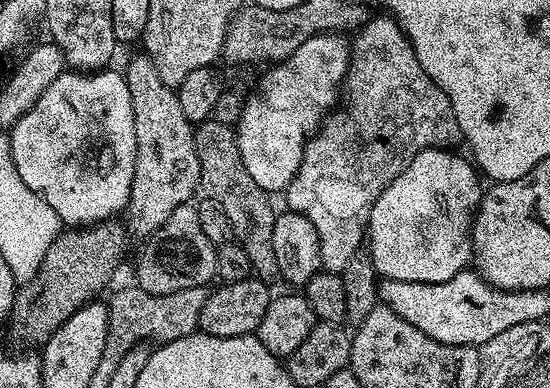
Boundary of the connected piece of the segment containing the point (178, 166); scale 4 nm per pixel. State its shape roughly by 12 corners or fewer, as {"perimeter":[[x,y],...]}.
{"perimeter":[[132,58],[136,163],[124,224],[145,239],[199,188],[192,122]]}

